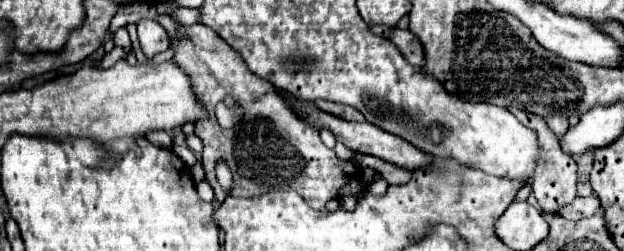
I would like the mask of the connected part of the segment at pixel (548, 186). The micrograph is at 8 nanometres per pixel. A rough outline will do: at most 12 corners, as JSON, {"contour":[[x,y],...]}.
{"contour":[[509,109],[537,131],[533,195],[545,213],[577,197],[577,163],[539,115]]}

